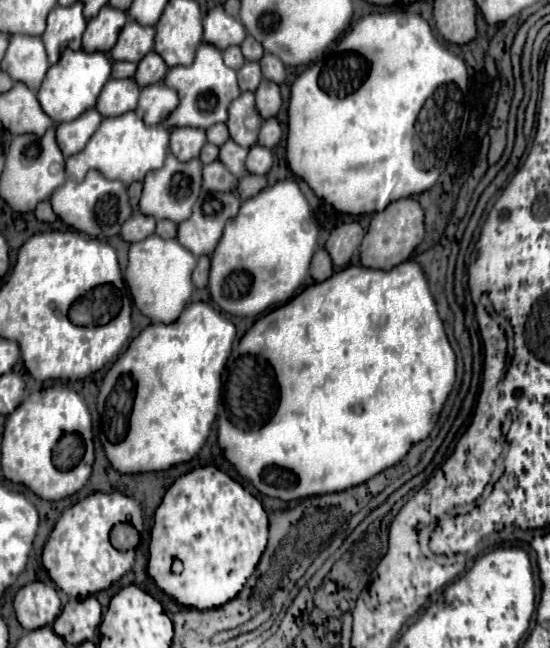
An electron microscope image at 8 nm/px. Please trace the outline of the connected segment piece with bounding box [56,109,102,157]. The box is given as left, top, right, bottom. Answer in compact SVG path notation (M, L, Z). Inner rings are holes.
M88 109L84 115L80 115L70 123L60 123L56 127L56 141L64 157L80 153L100 123L102 115L96 109Z

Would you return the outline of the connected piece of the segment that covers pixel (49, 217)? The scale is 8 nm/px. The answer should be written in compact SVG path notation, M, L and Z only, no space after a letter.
M48 201L38 203L38 205L36 205L36 209L34 209L34 215L36 215L36 219L38 219L38 221L44 221L44 223L52 223L52 221L56 221L56 215L54 215L52 205L50 205Z

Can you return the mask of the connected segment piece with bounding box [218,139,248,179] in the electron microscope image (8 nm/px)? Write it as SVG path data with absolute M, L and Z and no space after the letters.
M228 139L222 147L220 147L220 155L218 159L240 179L246 171L244 171L244 159L248 155L248 149L240 147L238 143L234 143L232 139Z

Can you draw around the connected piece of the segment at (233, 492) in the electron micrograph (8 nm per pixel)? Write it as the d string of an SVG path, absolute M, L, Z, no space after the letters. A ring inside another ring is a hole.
M212 465L195 468L176 479L156 509L148 573L180 605L220 607L238 595L258 565L268 541L268 523L262 503L228 473ZM174 559L184 563L180 575L170 571Z

